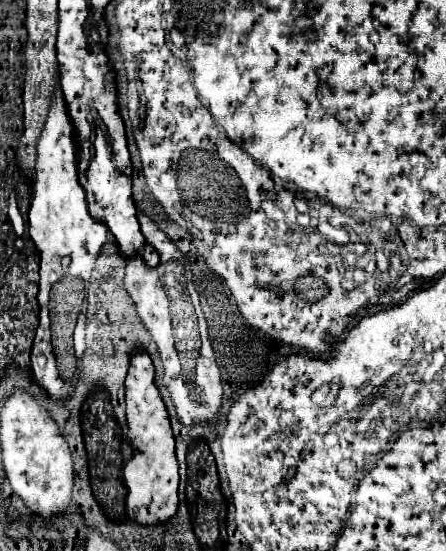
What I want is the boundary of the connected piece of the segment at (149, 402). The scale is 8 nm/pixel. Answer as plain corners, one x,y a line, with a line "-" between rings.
135,348
129,356
129,372
125,378
125,404
127,404
127,426
129,444
133,456
123,468
123,478
127,484
127,514
135,522
161,524
175,516
177,512
177,458
175,458
175,438
169,424
169,412
155,384
155,366
151,356
143,348

